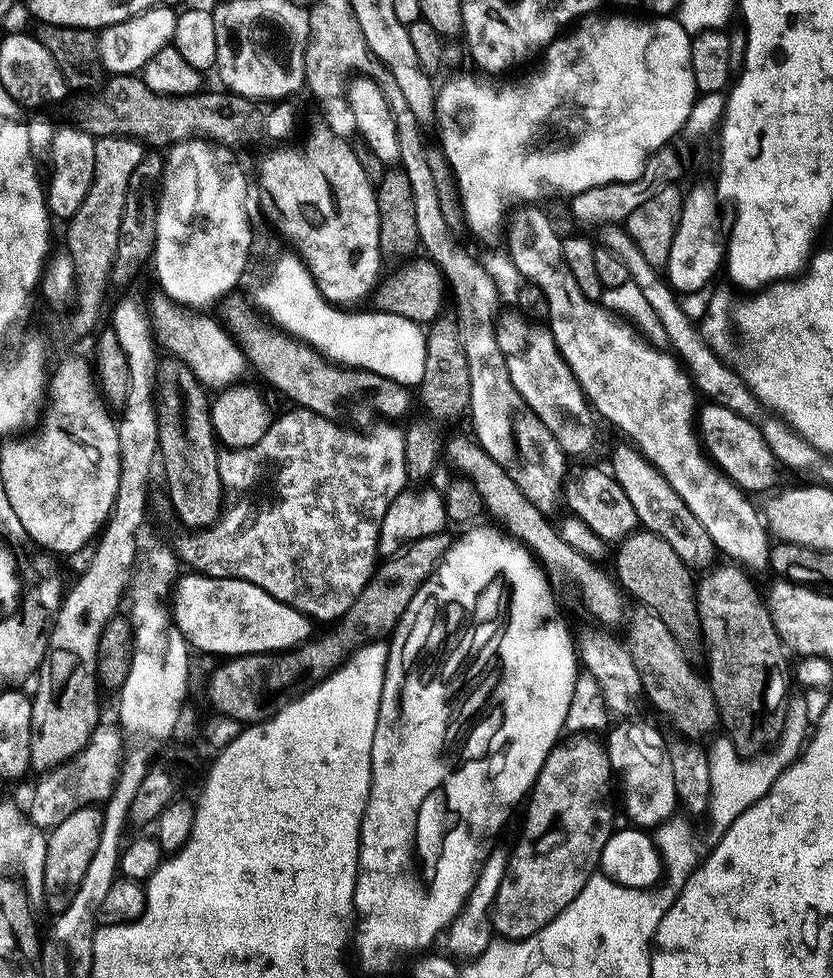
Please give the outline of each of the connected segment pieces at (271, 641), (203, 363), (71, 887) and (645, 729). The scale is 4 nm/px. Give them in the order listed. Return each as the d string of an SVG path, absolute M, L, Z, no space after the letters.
M184 574L184 584L180 585L180 592L170 592L170 600L176 606L170 610L174 620L180 616L180 623L176 626L193 649L200 652L213 652L219 658L233 656L252 656L256 652L283 652L285 648L295 648L304 643L306 633L304 627L310 624L309 617L291 604L281 604L266 590L254 586L245 580L228 579L226 577L208 577L199 574Z
M156 290L148 300L146 319L151 325L155 343L165 348L169 357L181 362L193 372L208 390L223 390L239 381L246 370L240 364L245 360L242 350L224 330L219 319L203 316L203 311L176 301Z
M91 806L77 810L69 817L61 819L58 826L48 836L48 853L46 854L46 870L44 872L44 899L53 914L60 914L68 908L78 892L85 877L86 868L94 852L98 850L99 840L96 838L96 824L103 826L104 814L99 807Z
M620 722L606 739L608 757L612 763L612 771L618 777L618 784L624 787L624 808L628 811L628 816L633 825L644 830L652 830L673 819L675 808L678 808L676 791L674 790L674 770L670 770L670 758L664 736L652 724L628 724L632 722Z

